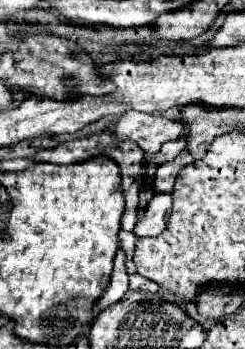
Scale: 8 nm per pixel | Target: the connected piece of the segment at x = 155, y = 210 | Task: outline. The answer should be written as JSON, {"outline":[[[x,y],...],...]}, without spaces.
{"outline":[[[155,194],[151,198],[151,202],[145,208],[143,218],[137,220],[133,232],[141,238],[141,236],[155,236],[159,232],[163,232],[167,220],[171,214],[171,194]]]}

